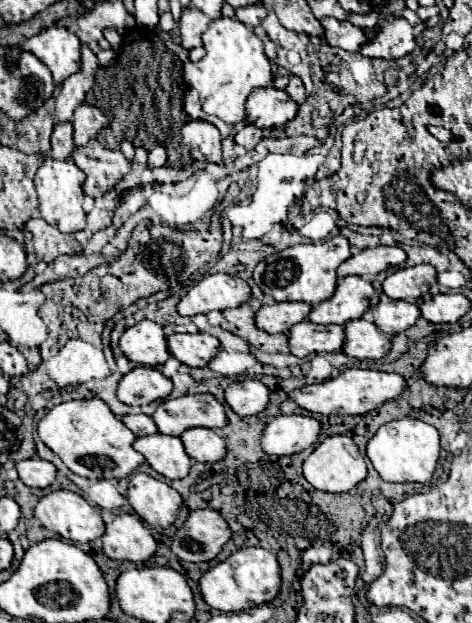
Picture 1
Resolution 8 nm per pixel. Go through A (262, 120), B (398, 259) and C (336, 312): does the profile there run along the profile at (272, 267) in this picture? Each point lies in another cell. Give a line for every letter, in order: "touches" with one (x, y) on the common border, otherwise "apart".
A: apart
B: touches (341, 263)
C: touches (330, 297)

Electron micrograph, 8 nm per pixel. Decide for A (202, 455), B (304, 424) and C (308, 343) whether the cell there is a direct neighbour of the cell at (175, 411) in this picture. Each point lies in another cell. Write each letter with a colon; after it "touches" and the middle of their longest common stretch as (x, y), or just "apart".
A: touches (197, 427)
B: apart
C: apart

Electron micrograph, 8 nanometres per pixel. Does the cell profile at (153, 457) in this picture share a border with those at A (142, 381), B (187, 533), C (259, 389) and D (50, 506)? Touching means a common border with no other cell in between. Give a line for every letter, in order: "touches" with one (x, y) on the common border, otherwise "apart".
A: apart
B: apart
C: apart
D: apart

